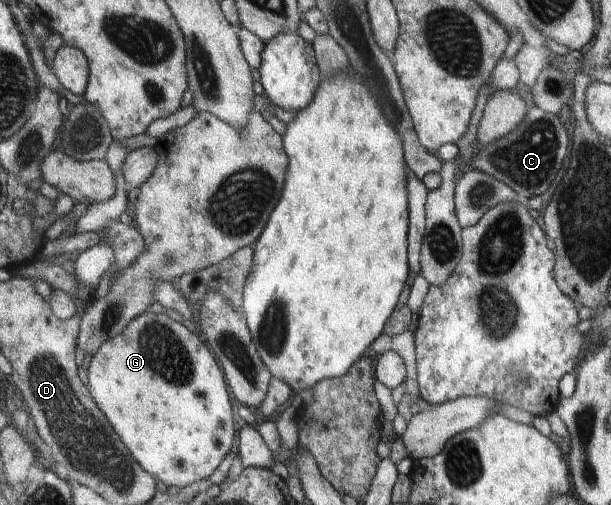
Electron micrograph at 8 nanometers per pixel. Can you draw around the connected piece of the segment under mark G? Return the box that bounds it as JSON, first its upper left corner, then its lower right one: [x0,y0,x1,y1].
[85,311,236,488]

